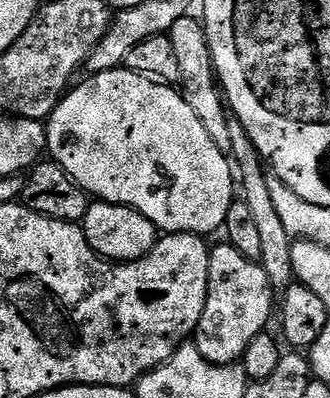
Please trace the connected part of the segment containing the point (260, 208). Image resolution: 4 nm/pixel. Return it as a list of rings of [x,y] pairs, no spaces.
[[[233,117],[228,118],[228,137],[232,137],[232,149],[229,154],[232,156],[233,166],[240,176],[241,198],[251,209],[260,232],[260,253],[262,254],[260,262],[268,273],[268,281],[274,286],[275,292],[285,292],[286,288],[296,279],[292,263],[292,249],[295,240],[288,233],[288,229],[284,229],[284,221],[280,221],[280,216],[276,213],[276,204],[272,201],[267,168],[240,120]]]

